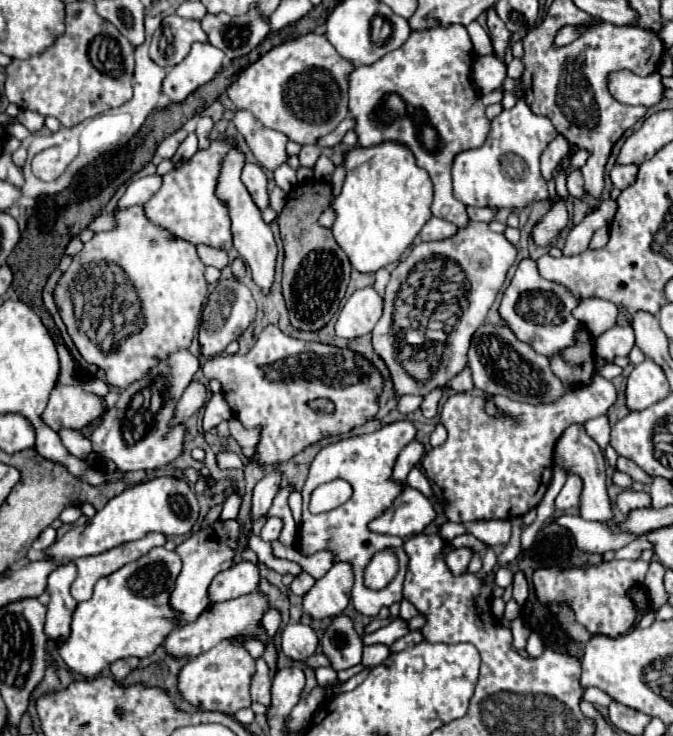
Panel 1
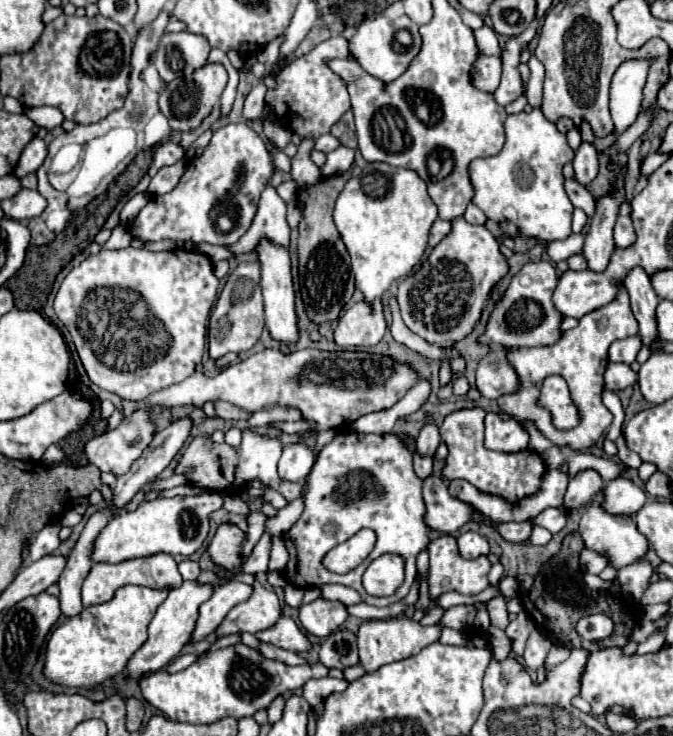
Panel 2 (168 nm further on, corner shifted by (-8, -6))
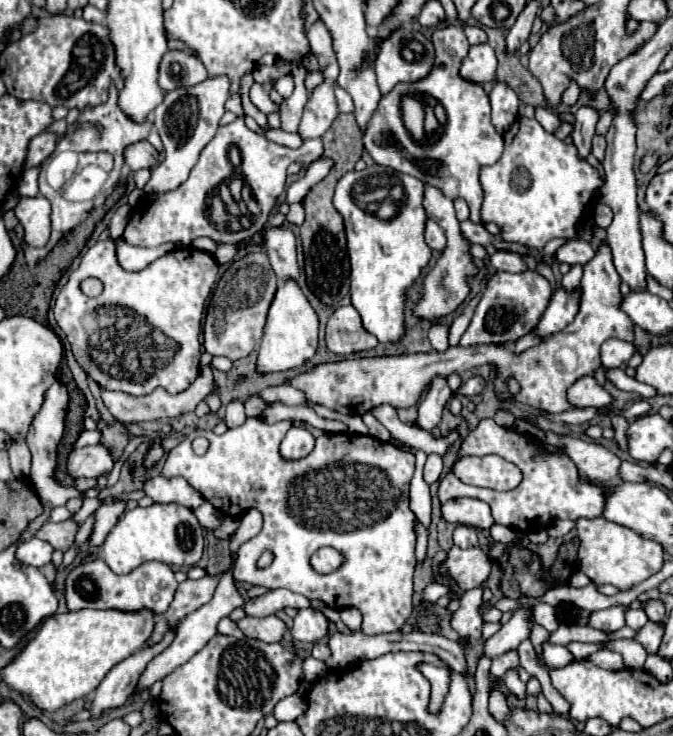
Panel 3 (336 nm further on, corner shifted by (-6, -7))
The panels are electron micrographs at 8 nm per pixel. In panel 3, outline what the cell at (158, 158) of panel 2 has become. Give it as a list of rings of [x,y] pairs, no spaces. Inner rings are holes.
[[[141,140],[141,142],[129,144],[125,148],[123,156],[125,156],[125,164],[131,170],[139,170],[139,168],[151,168],[153,164],[157,164],[159,154],[147,140]]]

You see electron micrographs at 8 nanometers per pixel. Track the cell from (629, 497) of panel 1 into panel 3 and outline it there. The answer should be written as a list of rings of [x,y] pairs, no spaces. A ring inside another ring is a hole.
[[[493,418],[481,420],[475,430],[467,434],[467,438],[461,442],[461,448],[457,450],[457,458],[461,456],[485,456],[485,454],[497,454],[523,472],[523,480],[517,488],[499,492],[491,488],[475,488],[469,484],[461,484],[459,478],[453,472],[447,472],[439,480],[439,502],[445,504],[453,498],[479,498],[491,506],[495,524],[507,526],[517,532],[533,532],[541,530],[553,524],[553,520],[579,520],[579,518],[597,518],[601,516],[601,488],[593,488],[589,482],[581,482],[577,476],[577,468],[571,466],[573,460],[567,460],[563,454],[549,454],[543,450],[541,444],[533,442],[529,436],[515,432],[513,428],[503,428],[495,424]]]

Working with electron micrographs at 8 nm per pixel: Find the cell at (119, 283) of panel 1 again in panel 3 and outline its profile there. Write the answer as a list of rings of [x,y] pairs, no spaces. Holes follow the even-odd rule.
[[[107,238],[93,244],[81,258],[79,268],[71,272],[69,282],[55,300],[53,308],[55,320],[59,328],[65,332],[81,368],[101,388],[119,390],[131,396],[147,396],[157,386],[163,386],[169,394],[181,394],[199,376],[201,320],[215,280],[217,280],[215,256],[197,248],[173,250],[157,258],[141,272],[127,272],[119,266],[115,258],[113,240]],[[89,276],[97,276],[105,284],[103,292],[97,298],[87,298],[79,288],[79,282]]]

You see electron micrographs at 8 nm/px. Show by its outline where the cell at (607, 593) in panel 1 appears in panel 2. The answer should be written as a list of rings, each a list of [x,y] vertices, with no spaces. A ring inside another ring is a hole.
[[[591,615],[583,617],[579,623],[579,635],[587,641],[601,641],[615,633],[615,623],[607,615]]]

